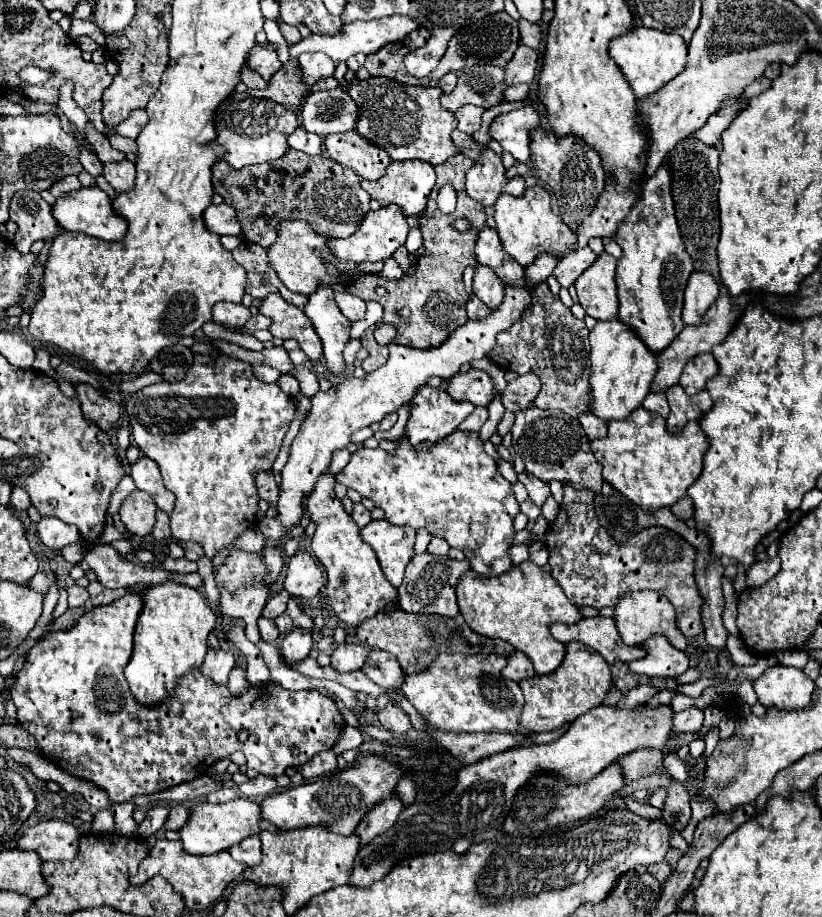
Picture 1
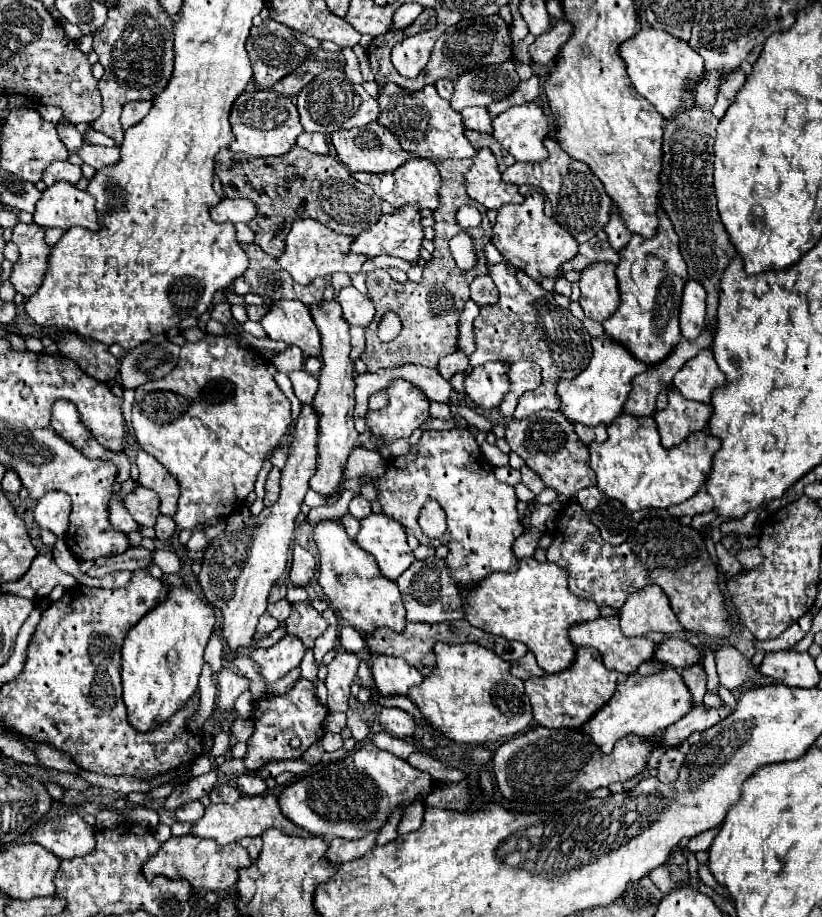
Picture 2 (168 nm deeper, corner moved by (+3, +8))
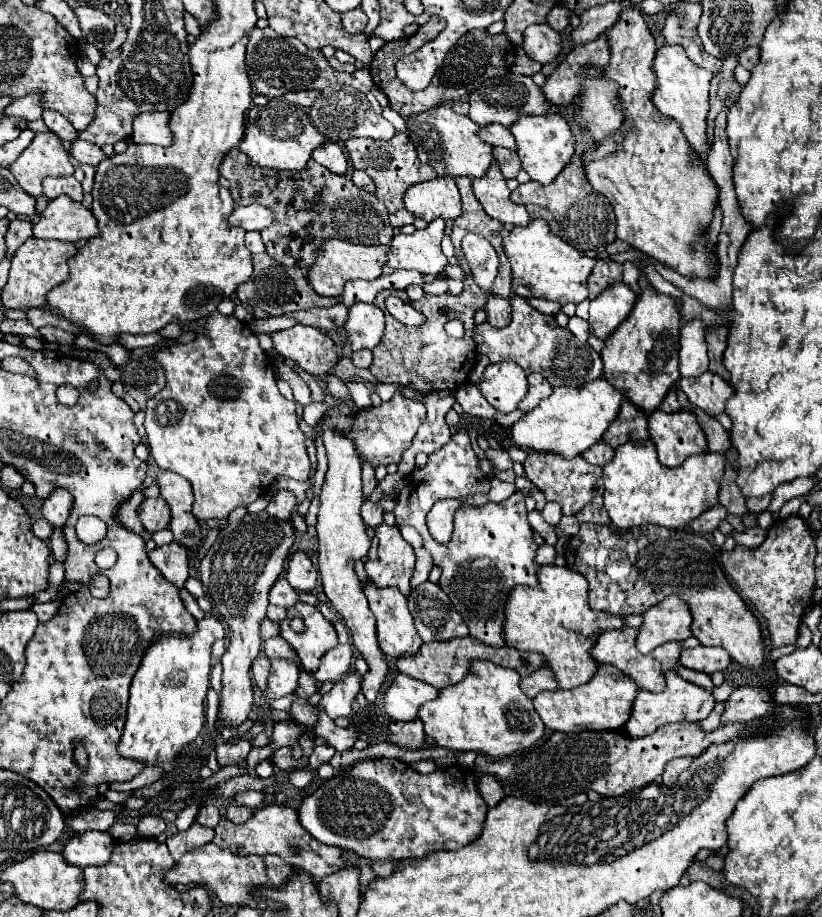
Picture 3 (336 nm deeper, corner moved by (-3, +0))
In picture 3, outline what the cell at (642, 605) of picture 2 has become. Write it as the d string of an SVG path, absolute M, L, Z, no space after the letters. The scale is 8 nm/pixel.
M667 596L659 604L643 612L643 624L637 634L637 650L649 654L653 648L677 640L683 642L691 636L691 612L679 596Z

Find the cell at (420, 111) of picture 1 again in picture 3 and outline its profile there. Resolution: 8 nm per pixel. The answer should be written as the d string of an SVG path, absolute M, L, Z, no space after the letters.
M435 106L427 112L419 112L407 118L407 134L417 148L419 160L431 164L439 176L469 176L479 178L493 164L491 146L485 144L479 136L479 126L471 118L453 112L449 106Z

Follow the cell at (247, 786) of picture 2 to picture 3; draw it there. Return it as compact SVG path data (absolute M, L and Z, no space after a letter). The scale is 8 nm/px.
M247 790L247 792L237 794L233 800L235 800L235 804L243 804L243 806L255 810L255 808L259 808L263 804L265 794L263 792L255 792L255 790Z

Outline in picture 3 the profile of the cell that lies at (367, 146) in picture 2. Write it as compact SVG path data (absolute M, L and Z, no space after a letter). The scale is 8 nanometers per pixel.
M397 132L391 140L371 140L371 138L351 138L345 142L351 164L355 170L363 170L371 176L371 180L377 186L377 198L387 202L387 212L389 212L389 222L395 228L401 228L403 224L409 224L415 220L415 216L403 208L403 194L411 184L433 180L437 174L429 164L421 164L417 158L417 150L413 142L409 140L407 134Z

